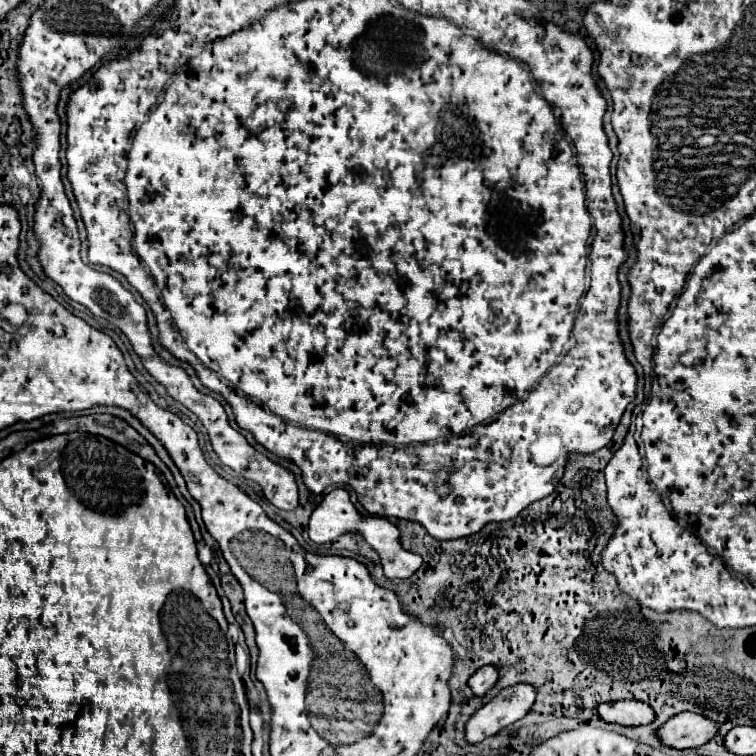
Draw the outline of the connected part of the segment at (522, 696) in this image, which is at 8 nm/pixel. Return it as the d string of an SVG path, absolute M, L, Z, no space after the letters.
M517 683L501 689L495 699L483 705L465 725L465 737L469 743L479 743L497 735L501 729L523 719L535 703L537 689L529 683Z

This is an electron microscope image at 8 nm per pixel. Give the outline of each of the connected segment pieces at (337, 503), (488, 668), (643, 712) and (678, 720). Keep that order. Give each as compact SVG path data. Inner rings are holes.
M337 487L335 491L331 491L329 495L323 497L323 501L313 509L311 517L309 517L308 535L311 541L317 544L327 543L337 539L343 533L357 533L361 535L381 557L381 565L383 565L383 573L387 579L407 579L411 577L419 567L421 567L421 557L415 553L405 551L399 545L399 529L389 523L385 517L367 517L361 515L355 505L349 499L349 491L343 487Z
M485 665L479 671L473 673L473 677L469 679L469 687L475 695L485 695L491 687L495 687L495 683L499 681L499 669L495 665Z
M615 701L603 703L597 707L597 713L603 721L619 725L649 725L655 721L655 711L643 701Z
M679 713L671 717L661 729L659 737L665 745L687 749L687 747L699 747L709 741L709 735L715 735L719 731L719 725L715 725L711 719L699 715L699 713Z

